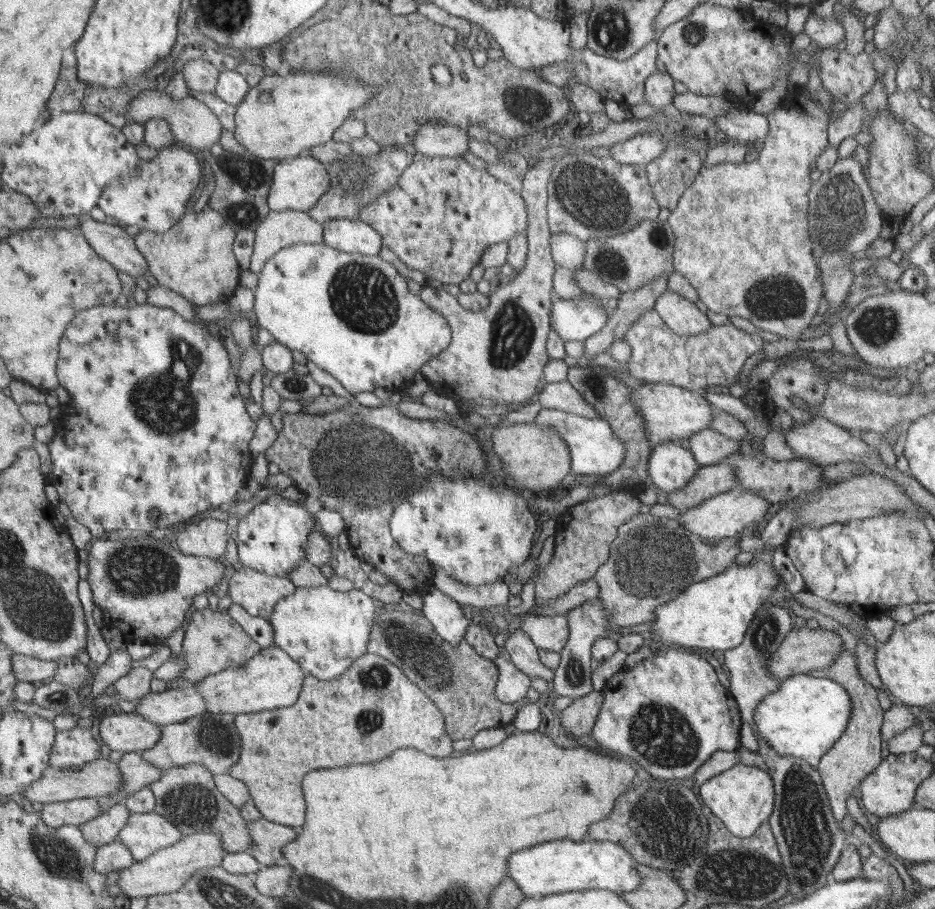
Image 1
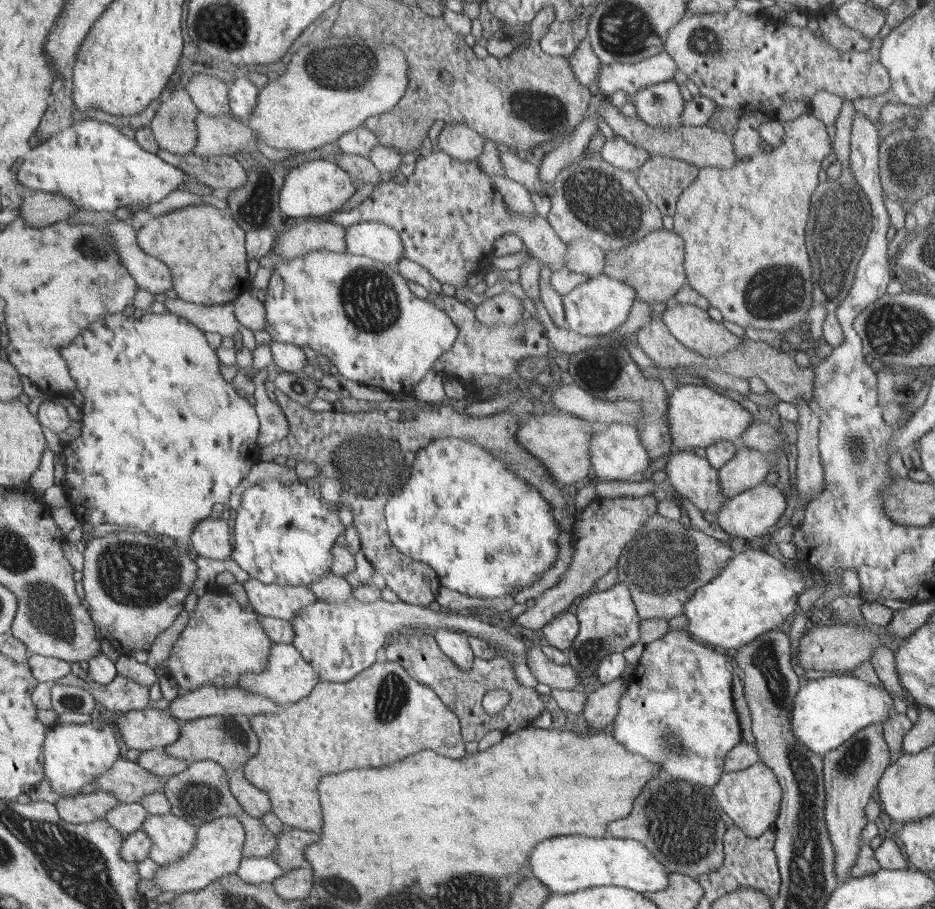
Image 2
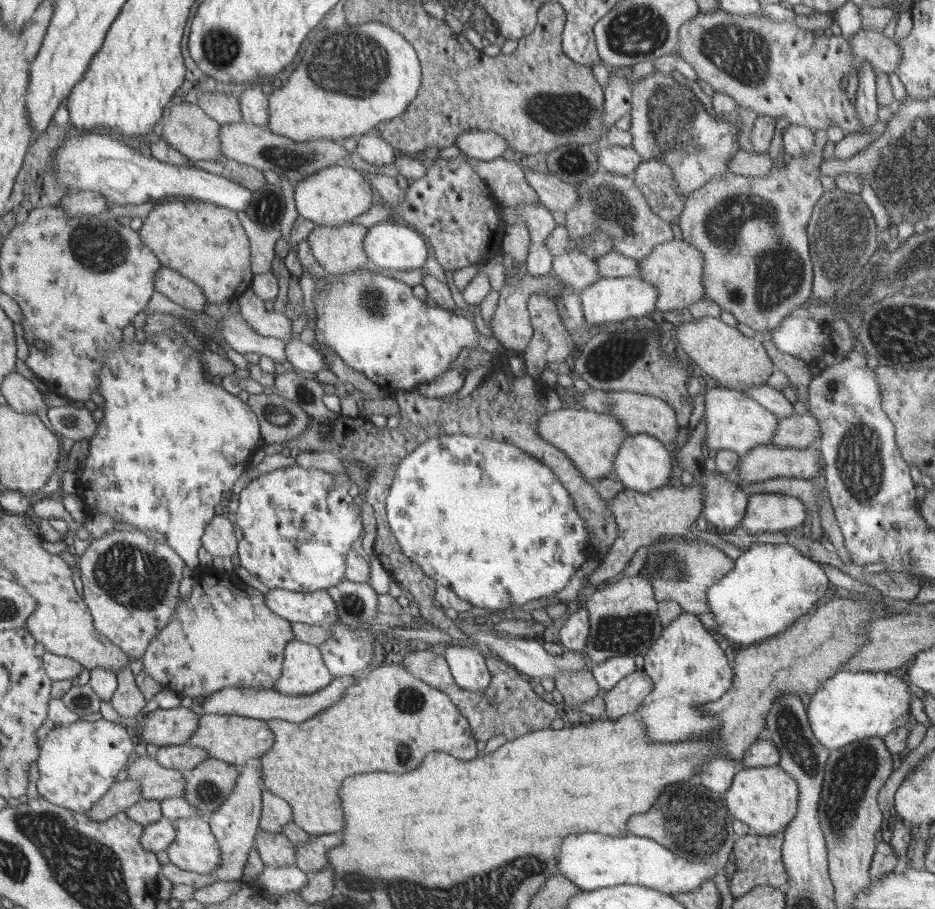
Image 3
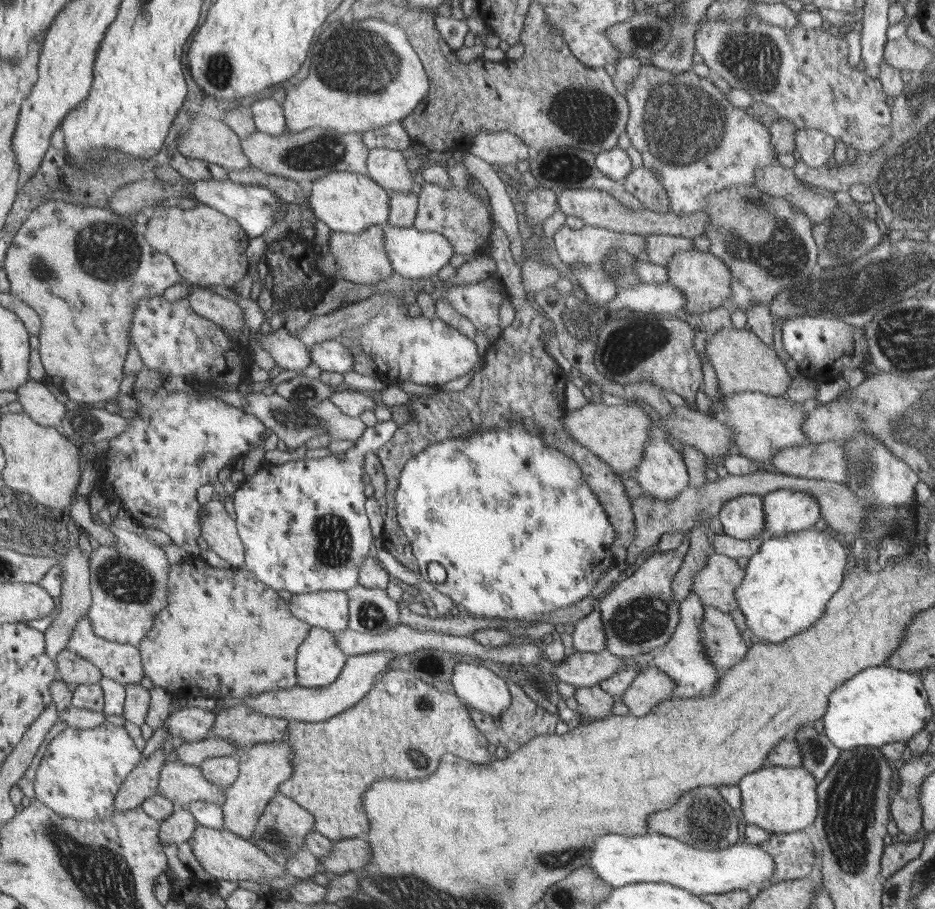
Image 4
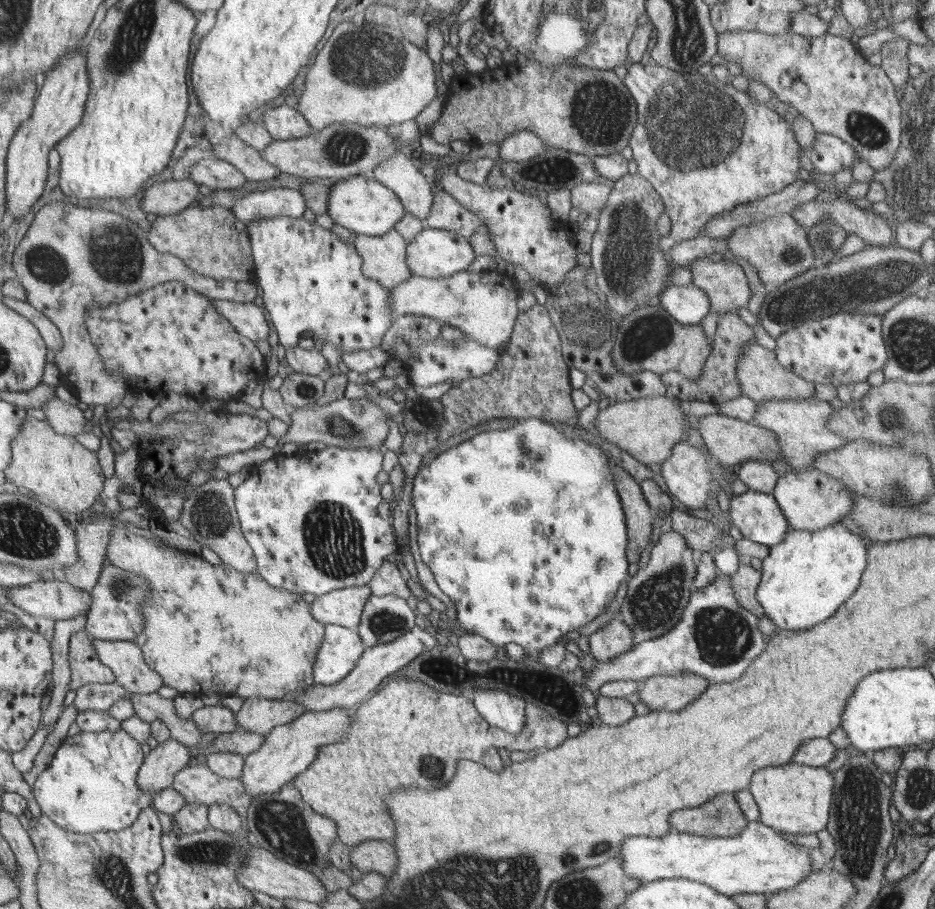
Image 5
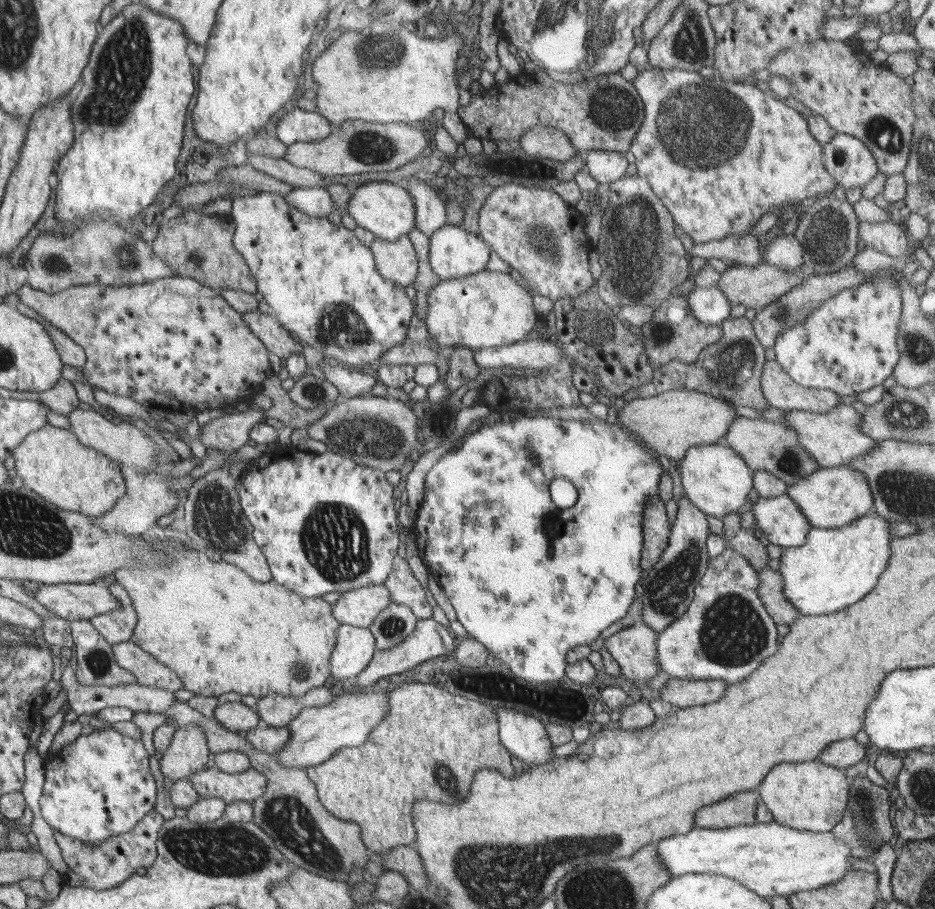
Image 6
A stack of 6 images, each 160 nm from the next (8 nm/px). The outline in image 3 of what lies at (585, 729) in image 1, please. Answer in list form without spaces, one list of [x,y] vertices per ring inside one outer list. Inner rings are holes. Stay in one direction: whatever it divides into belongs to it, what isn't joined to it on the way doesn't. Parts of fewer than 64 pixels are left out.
[[[638,669],[620,680],[614,688],[603,691],[608,719],[636,712],[652,690],[654,690],[654,681],[644,669]]]

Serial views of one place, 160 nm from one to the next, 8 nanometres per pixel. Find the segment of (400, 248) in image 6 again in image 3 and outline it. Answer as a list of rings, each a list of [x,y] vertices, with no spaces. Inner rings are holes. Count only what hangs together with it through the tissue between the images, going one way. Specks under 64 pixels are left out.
[[[352,222],[342,226],[317,226],[309,234],[310,248],[326,274],[338,276],[371,265],[363,247],[365,226]]]

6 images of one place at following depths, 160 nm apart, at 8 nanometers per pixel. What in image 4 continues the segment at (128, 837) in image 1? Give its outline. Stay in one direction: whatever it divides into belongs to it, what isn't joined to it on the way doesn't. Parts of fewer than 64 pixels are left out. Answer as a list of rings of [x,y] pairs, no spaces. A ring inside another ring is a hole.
[[[196,824],[194,835],[190,839],[193,840],[191,849],[195,859],[208,874],[218,879],[218,881],[250,880],[250,882],[258,883],[260,879],[265,878],[271,881],[281,877],[281,874],[283,877],[288,873],[286,867],[274,862],[260,847],[254,846],[247,840],[242,840],[242,837],[238,837],[238,835],[228,832],[228,830],[212,829]]]

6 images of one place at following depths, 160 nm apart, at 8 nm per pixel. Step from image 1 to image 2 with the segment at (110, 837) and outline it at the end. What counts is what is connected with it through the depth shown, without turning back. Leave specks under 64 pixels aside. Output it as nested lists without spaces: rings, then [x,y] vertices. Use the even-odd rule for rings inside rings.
[[[140,802],[119,803],[114,809],[109,810],[104,822],[126,837],[137,833],[149,816],[146,807]]]

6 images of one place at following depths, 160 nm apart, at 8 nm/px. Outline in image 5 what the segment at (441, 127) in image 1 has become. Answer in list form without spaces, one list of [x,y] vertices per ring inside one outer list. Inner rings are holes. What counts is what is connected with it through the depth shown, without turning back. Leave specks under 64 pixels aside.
[[[529,130],[518,131],[510,135],[506,141],[497,144],[499,147],[499,158],[521,161],[534,158],[543,152],[548,152],[550,147],[547,144],[542,144],[542,140],[532,133]]]

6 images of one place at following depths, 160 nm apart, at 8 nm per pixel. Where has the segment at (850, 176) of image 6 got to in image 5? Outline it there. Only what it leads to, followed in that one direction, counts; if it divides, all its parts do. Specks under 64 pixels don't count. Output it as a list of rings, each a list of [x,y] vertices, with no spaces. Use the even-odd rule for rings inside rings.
[[[818,133],[812,143],[810,160],[818,172],[836,174],[844,168],[853,168],[858,154],[852,146],[830,134]]]

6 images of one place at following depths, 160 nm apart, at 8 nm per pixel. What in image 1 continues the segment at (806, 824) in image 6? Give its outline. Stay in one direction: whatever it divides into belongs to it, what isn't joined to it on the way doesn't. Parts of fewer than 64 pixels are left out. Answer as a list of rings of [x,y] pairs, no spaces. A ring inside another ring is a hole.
[[[738,762],[717,777],[698,785],[698,790],[706,806],[710,806],[714,816],[720,819],[724,828],[728,828],[734,836],[746,838],[754,835],[772,815],[775,803],[773,778],[770,773],[758,767]]]

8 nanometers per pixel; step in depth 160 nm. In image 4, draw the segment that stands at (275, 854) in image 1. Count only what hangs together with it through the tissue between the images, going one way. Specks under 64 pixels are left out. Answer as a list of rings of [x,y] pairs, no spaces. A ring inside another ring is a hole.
[[[364,837],[344,838],[332,842],[332,845],[329,856],[317,860],[323,871],[326,870],[330,875],[355,871],[370,863],[370,844]]]

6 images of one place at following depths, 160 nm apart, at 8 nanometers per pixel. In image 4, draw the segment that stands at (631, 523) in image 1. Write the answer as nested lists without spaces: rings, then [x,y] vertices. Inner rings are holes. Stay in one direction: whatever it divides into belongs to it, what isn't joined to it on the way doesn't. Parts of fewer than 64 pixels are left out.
[[[714,552],[708,565],[694,577],[691,590],[699,594],[703,606],[713,606],[729,613],[739,608],[735,592],[745,576],[745,570],[738,565],[737,559]]]

